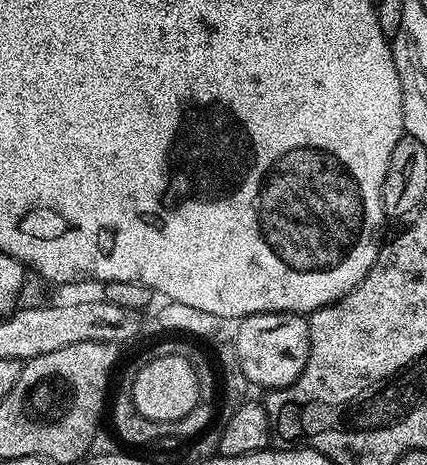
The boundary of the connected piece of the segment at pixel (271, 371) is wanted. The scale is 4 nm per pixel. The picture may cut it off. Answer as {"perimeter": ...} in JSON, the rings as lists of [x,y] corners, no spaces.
{"perimeter":[[[256,313],[242,318],[234,341],[240,365],[252,386],[264,390],[289,386],[302,373],[310,353],[309,322],[302,314]]]}

